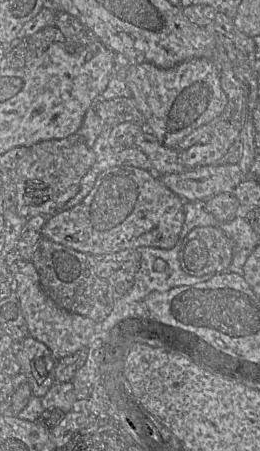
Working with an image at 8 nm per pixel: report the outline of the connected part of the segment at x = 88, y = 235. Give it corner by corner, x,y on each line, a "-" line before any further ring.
131,166
110,167
98,175
94,187
79,204
48,218
42,227
42,238
92,255
139,247
171,249
184,224
184,203
153,171

